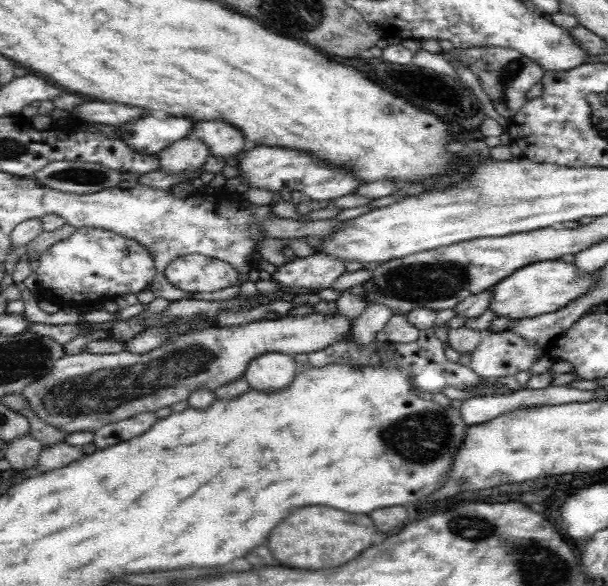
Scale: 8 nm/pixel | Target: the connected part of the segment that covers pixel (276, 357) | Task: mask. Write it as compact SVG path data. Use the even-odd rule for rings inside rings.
M263 353L255 357L244 372L250 389L260 393L285 390L295 380L298 363L287 353Z

